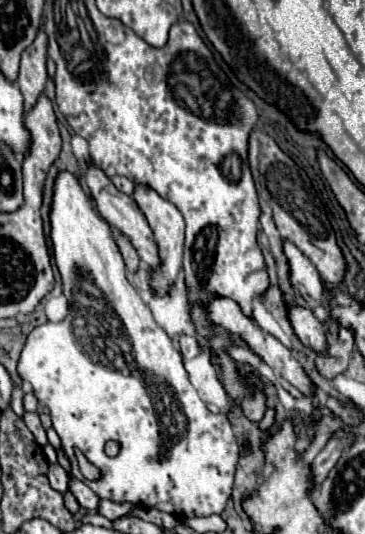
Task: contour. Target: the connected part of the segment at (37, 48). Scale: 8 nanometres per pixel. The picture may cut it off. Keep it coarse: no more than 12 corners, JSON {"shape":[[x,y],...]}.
{"shape":[[48,36],[24,50],[18,88],[28,112],[44,92]]}

